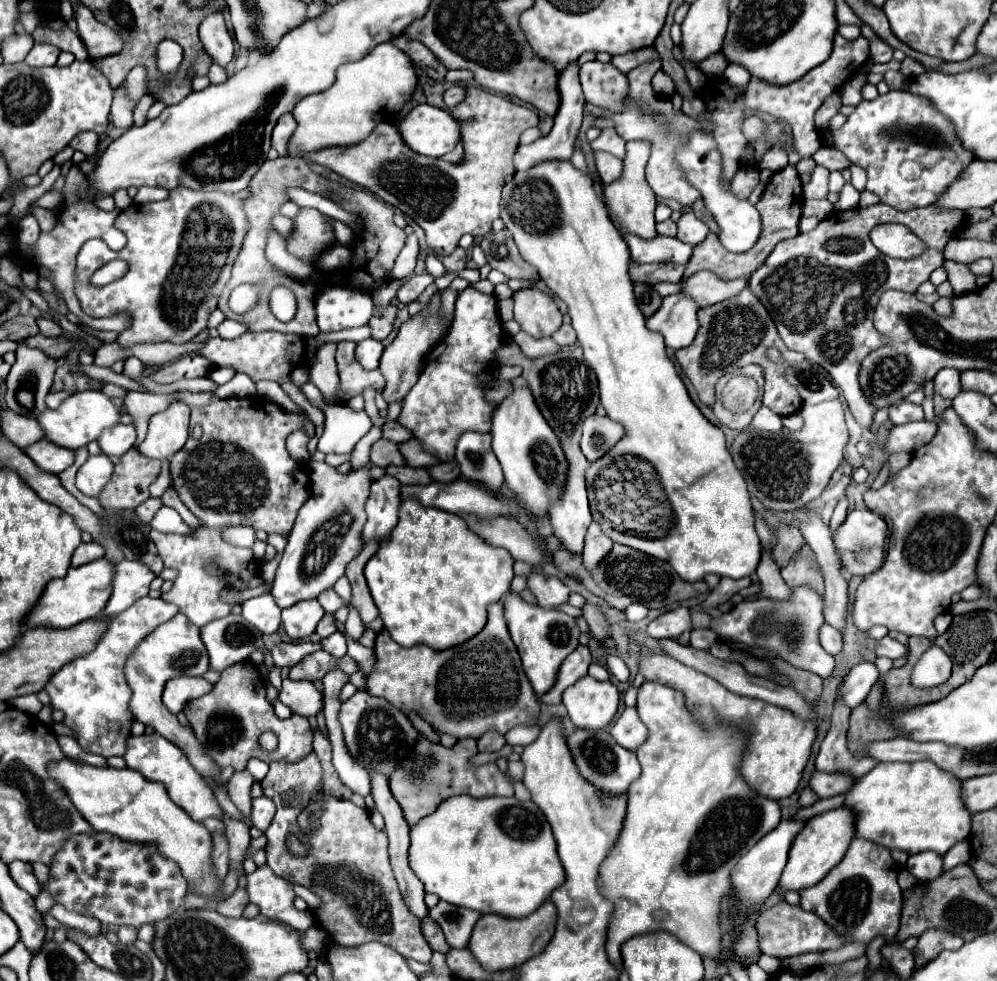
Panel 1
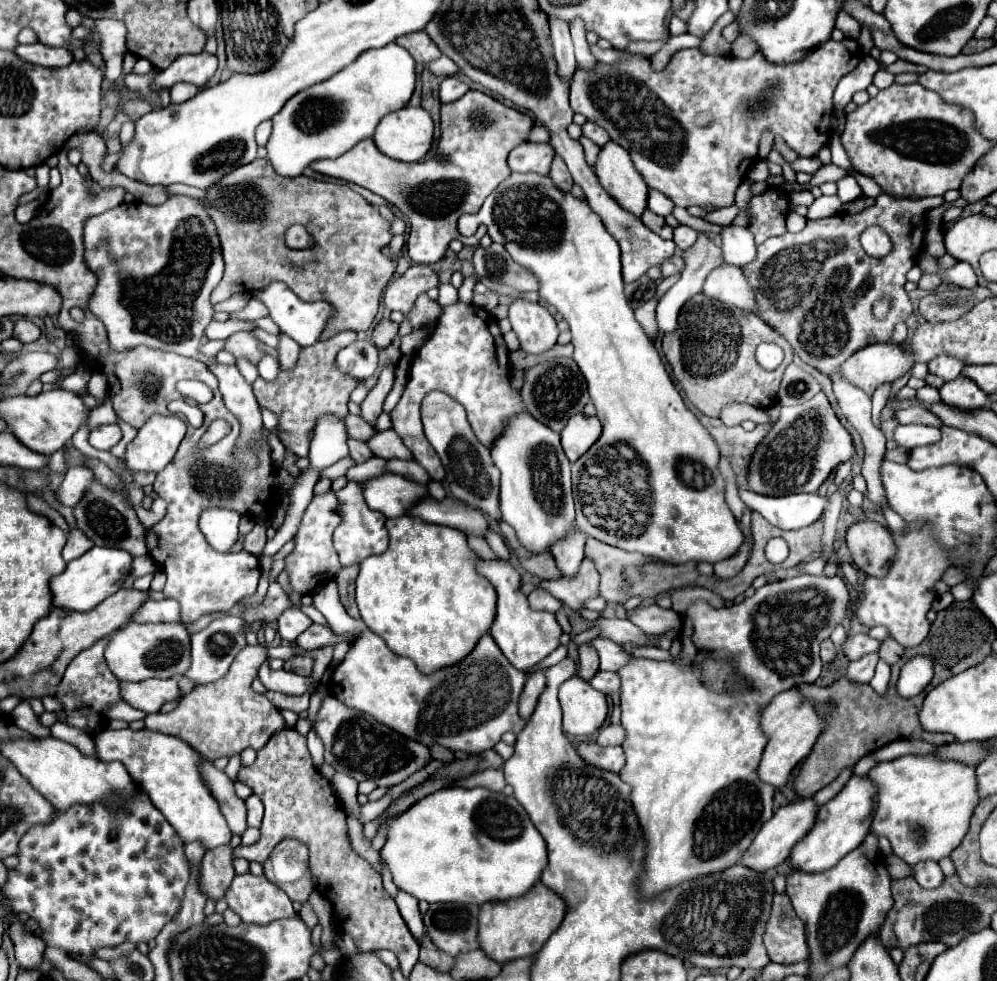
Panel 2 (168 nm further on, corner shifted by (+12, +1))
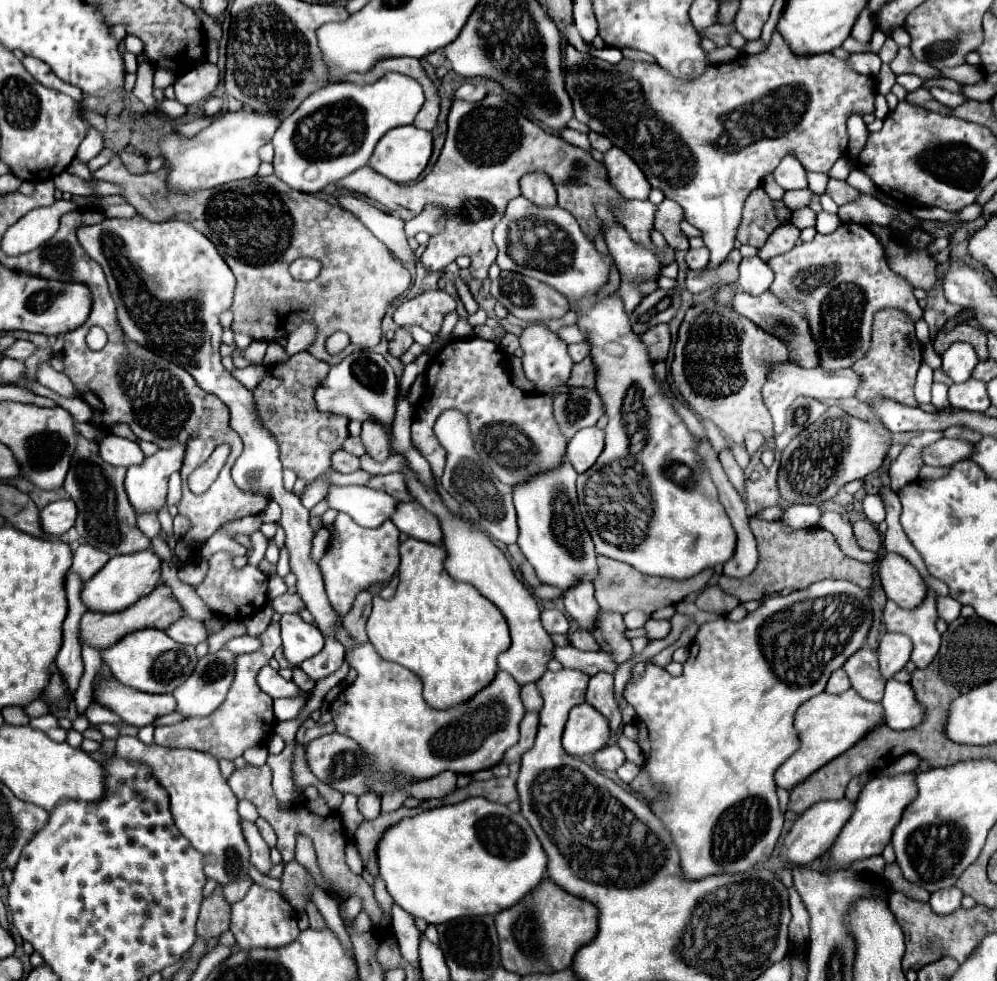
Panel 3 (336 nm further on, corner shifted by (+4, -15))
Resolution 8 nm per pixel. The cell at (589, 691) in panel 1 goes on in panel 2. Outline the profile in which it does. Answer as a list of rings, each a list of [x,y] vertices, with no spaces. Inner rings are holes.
[[[572,676],[560,686],[558,700],[564,714],[564,732],[572,736],[590,736],[608,716],[606,696],[580,680],[580,676]]]

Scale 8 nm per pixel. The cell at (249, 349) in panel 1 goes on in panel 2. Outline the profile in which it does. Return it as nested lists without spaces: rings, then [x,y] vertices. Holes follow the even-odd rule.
[[[236,332],[230,338],[226,338],[226,352],[230,352],[236,360],[238,358],[246,358],[252,364],[258,364],[264,356],[264,352],[260,350],[260,340],[252,334],[252,332]]]

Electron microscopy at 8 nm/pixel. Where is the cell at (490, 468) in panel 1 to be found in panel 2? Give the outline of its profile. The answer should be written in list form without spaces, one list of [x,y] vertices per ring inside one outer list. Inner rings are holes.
[[[430,392],[422,400],[422,424],[424,424],[428,442],[434,446],[434,450],[438,452],[438,456],[446,468],[446,482],[448,482],[454,498],[458,498],[474,508],[480,508],[490,518],[500,520],[500,510],[498,510],[500,472],[492,464],[490,450],[484,444],[480,444],[478,438],[474,436],[474,432],[466,420],[466,412],[464,412],[462,404],[444,392]]]

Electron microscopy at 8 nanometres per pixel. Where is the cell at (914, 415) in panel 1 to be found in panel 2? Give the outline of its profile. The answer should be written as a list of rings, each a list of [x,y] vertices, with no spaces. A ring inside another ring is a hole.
[[[908,406],[902,410],[896,410],[894,418],[898,420],[898,424],[926,424],[926,426],[940,426],[940,418],[934,416],[932,412],[928,412],[926,408],[920,406]]]

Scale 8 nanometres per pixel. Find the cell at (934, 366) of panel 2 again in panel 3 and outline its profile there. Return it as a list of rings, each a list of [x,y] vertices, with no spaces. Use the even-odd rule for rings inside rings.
[[[954,342],[942,354],[942,368],[954,382],[968,380],[976,364],[978,364],[976,350],[968,342]]]

